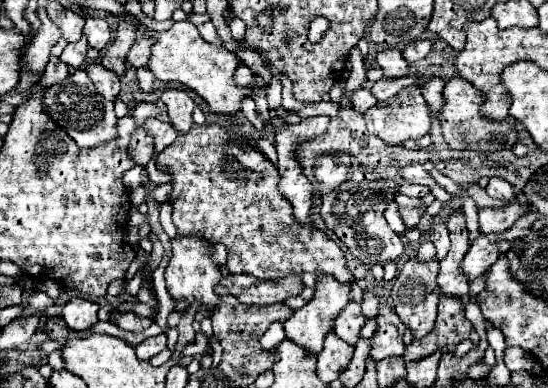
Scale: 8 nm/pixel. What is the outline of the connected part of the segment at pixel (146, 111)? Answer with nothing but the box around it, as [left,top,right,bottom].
[131,102,171,126]

